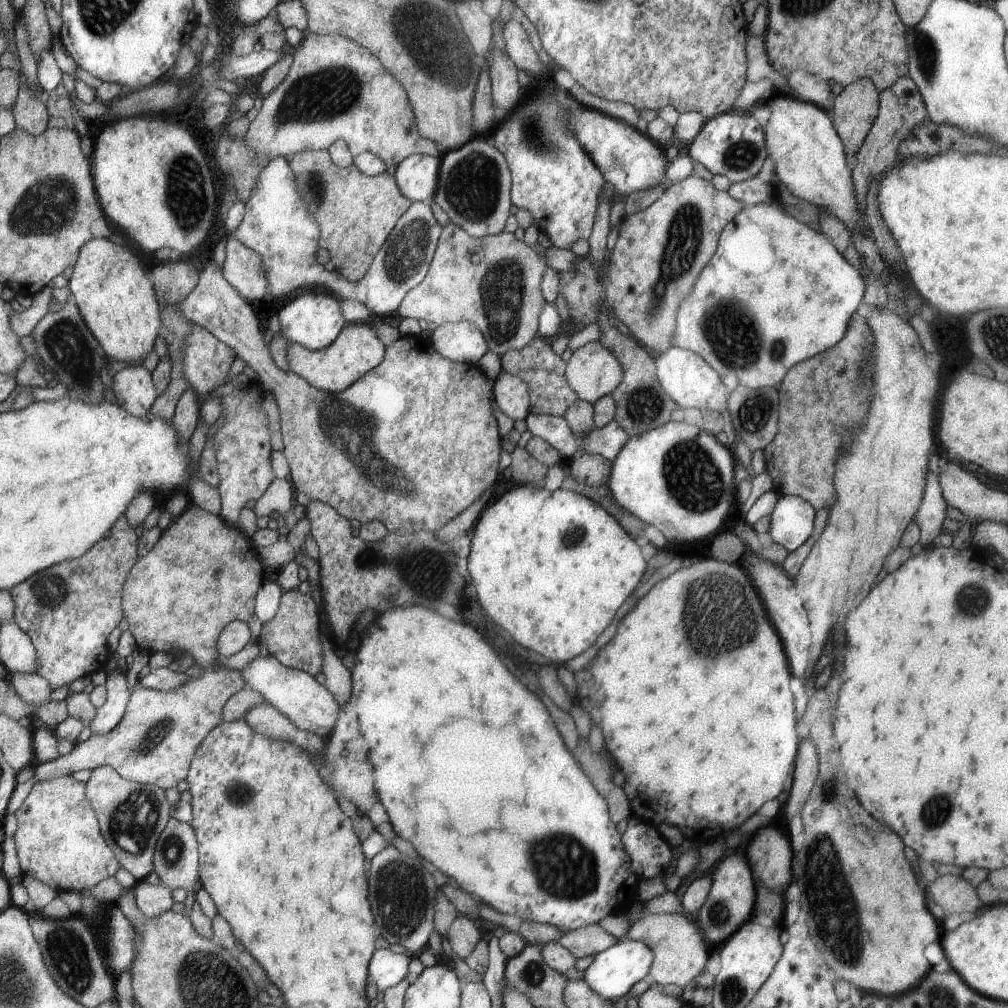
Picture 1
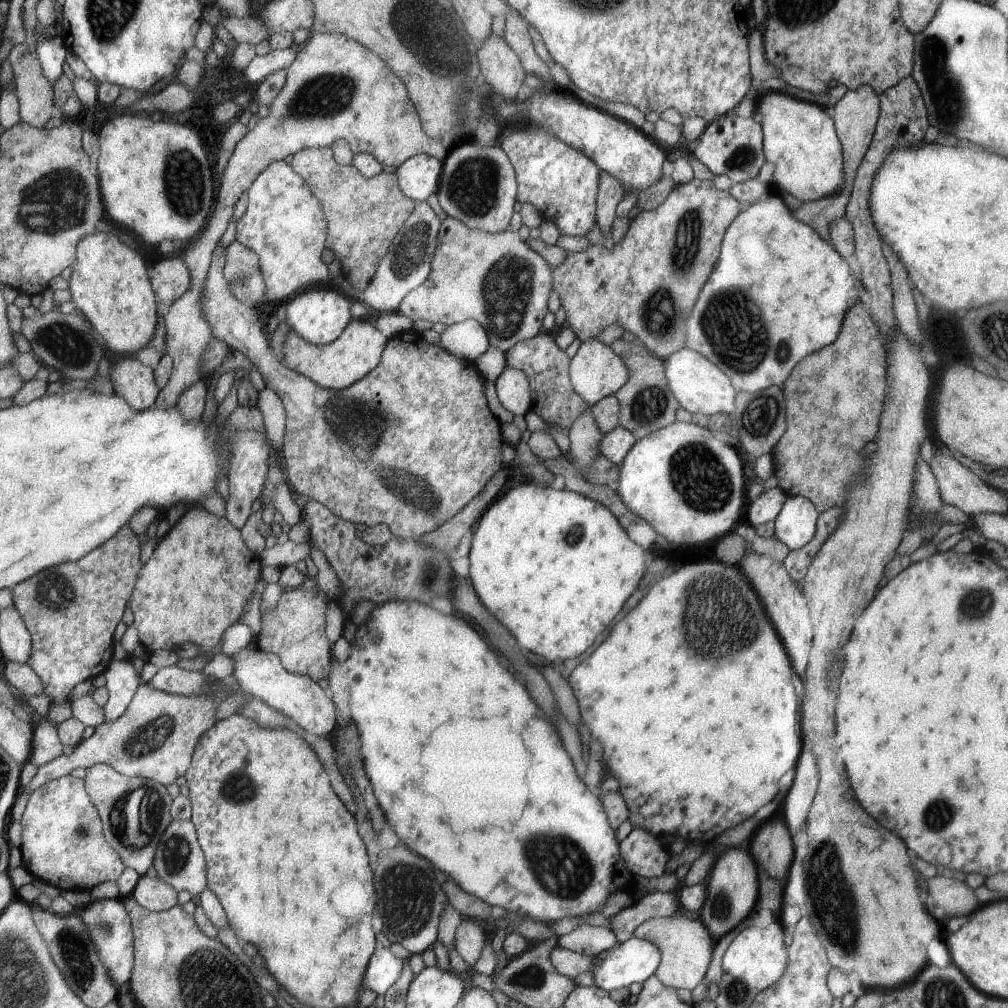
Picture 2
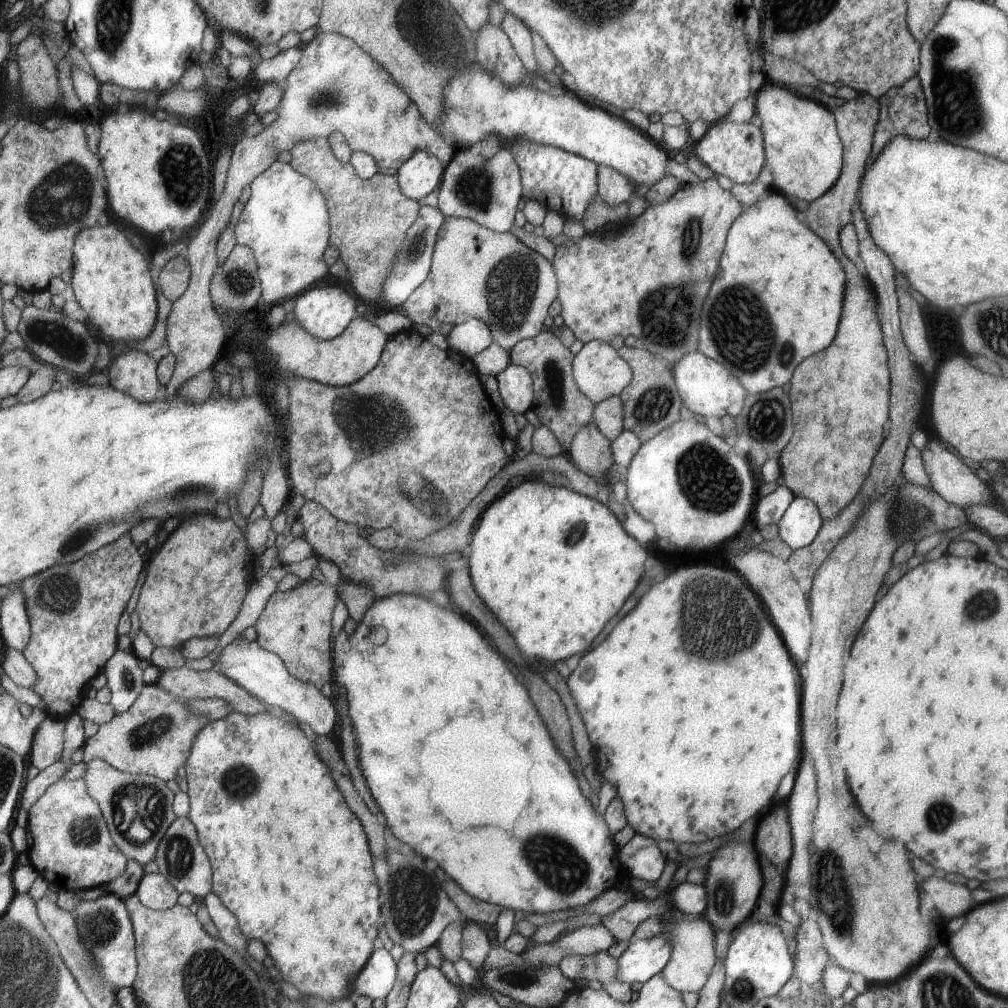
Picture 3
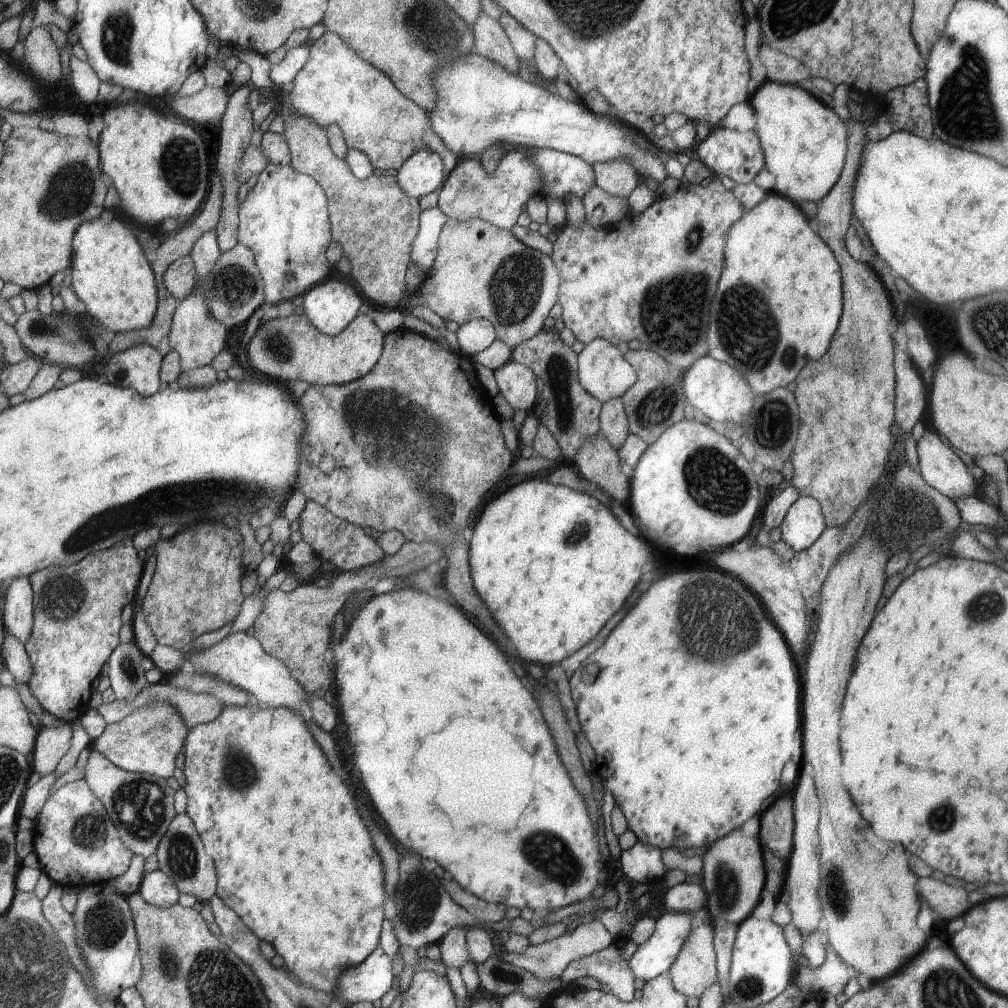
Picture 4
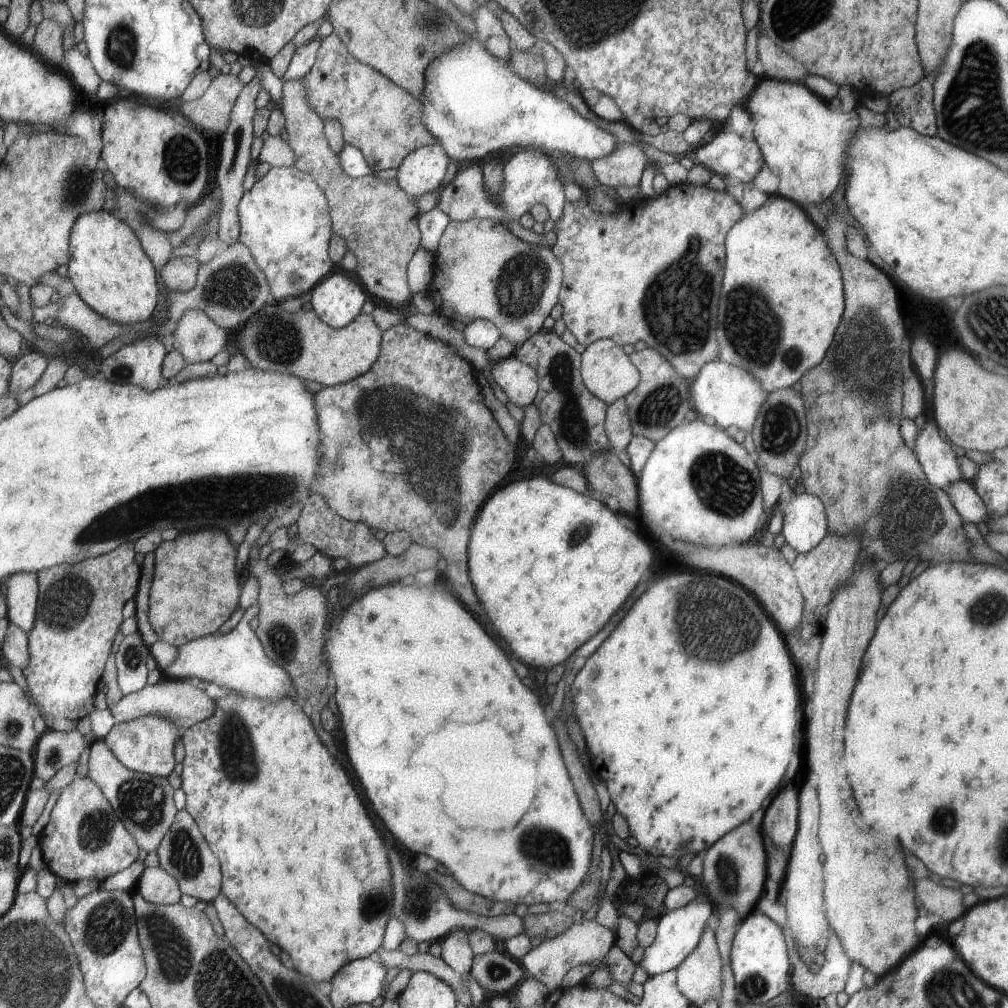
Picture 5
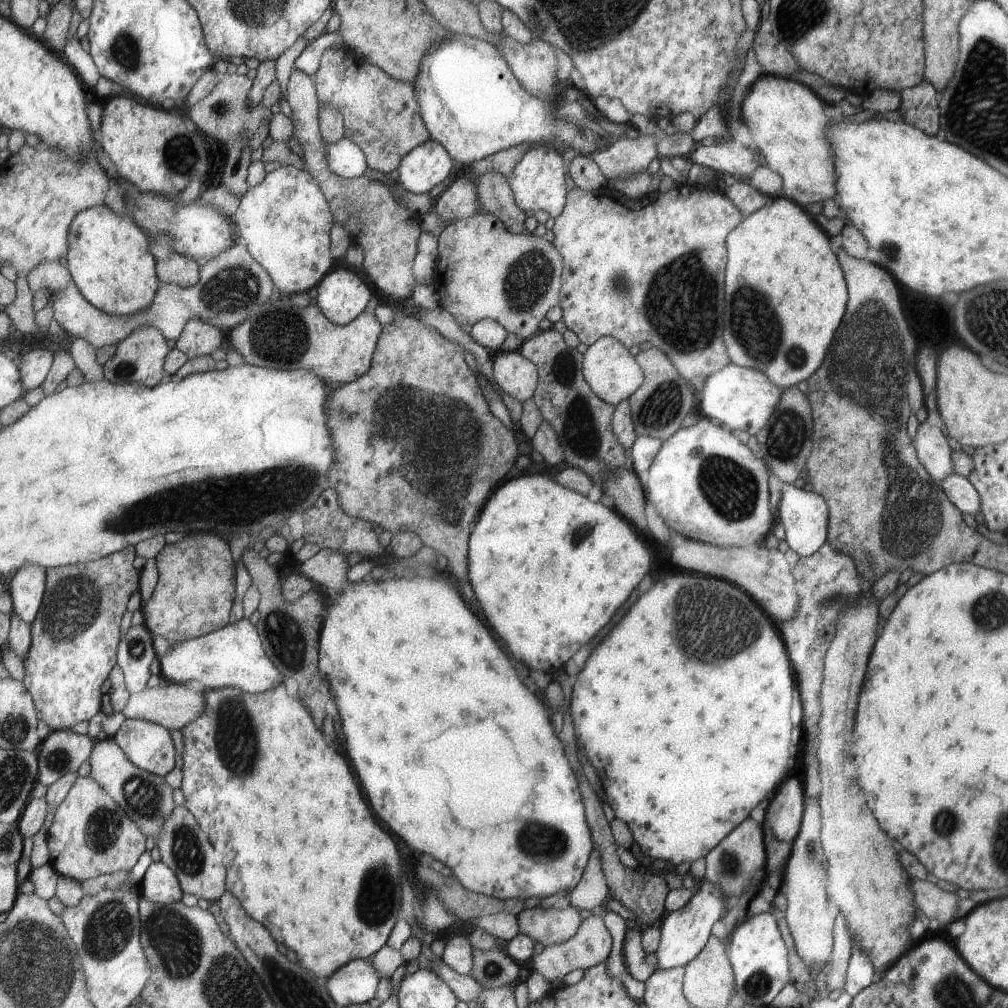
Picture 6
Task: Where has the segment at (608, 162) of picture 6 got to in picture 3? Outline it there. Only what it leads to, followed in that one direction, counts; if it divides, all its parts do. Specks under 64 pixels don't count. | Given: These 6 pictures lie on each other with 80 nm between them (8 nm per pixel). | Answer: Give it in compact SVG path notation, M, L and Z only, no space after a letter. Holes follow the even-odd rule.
M599 165L597 171L597 193L607 206L616 207L633 194L633 184L626 176L617 172L617 169Z

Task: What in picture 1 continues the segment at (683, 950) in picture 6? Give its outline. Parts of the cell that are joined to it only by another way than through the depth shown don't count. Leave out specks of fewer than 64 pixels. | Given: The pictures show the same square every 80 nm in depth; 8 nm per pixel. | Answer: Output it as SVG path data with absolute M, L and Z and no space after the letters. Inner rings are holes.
M623 938L593 956L593 961L583 972L583 981L590 985L591 990L600 998L614 1002L615 998L627 994L635 982L647 978L653 960L654 953L646 944Z

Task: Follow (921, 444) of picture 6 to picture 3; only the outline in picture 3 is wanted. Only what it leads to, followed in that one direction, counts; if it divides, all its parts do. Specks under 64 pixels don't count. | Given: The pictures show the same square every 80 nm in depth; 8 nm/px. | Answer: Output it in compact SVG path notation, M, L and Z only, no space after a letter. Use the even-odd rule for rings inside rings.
M928 440L927 444L920 450L923 468L928 474L930 480L930 488L943 497L948 503L954 504L957 508L965 509L976 504L990 504L989 491L987 484L977 480L977 476L965 466L956 454L951 454L941 441Z

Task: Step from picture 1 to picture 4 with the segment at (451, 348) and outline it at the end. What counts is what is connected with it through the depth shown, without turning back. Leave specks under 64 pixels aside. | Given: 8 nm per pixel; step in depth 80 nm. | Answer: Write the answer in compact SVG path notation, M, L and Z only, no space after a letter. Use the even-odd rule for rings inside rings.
M484 318L471 319L469 322L463 323L455 334L459 350L467 355L482 351L496 339L493 325Z

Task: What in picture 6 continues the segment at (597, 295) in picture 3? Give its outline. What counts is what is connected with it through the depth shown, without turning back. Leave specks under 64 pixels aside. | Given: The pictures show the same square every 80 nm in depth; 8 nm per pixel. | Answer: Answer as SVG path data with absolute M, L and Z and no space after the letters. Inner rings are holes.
M685 182L677 184L675 188L671 188L665 194L657 194L657 198L653 202L645 204L643 208L639 208L635 216L629 216L629 214L633 214L633 199L625 200L619 204L617 200L607 198L607 196L614 194L613 190L609 190L609 194L603 194L605 198L599 198L599 190L587 191L575 185L566 192L566 204L562 208L561 214L554 218L552 244L560 252L563 260L561 293L557 304L562 310L560 319L566 328L573 331L585 346L595 343L602 336L615 337L615 340L618 340L627 349L643 344L643 342L650 342L653 347L670 357L674 367L678 369L678 373L690 381L692 385L695 385L696 391L700 391L701 387L704 386L704 381L712 373L731 363L727 348L723 344L717 328L721 326L721 314L723 314L723 270L725 270L725 260L727 260L724 240L729 231L738 226L739 221L743 218L742 213L739 212L738 208L735 208L735 205L721 190L712 186L694 187L685 184Z

